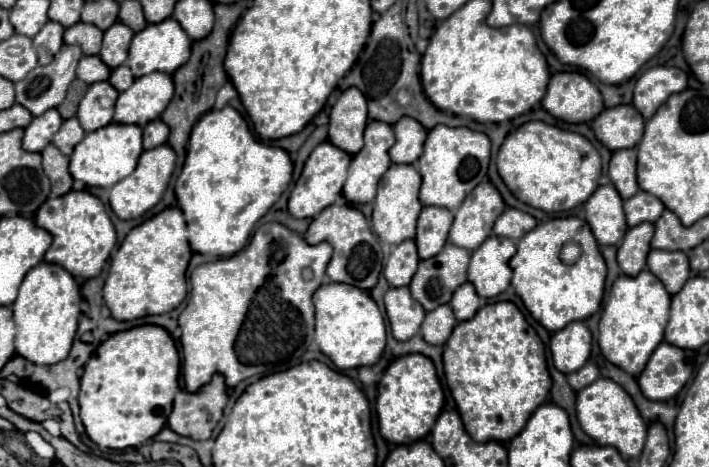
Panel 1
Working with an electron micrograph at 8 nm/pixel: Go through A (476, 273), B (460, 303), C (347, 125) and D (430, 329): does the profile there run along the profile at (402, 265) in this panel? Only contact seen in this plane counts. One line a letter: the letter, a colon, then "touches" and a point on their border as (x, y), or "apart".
A: apart
B: apart
C: apart
D: apart

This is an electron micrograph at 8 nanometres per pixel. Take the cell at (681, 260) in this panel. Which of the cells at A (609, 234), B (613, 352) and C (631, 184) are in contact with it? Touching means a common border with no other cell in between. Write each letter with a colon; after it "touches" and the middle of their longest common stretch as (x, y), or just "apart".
A: apart
B: touches (659, 279)
C: apart

